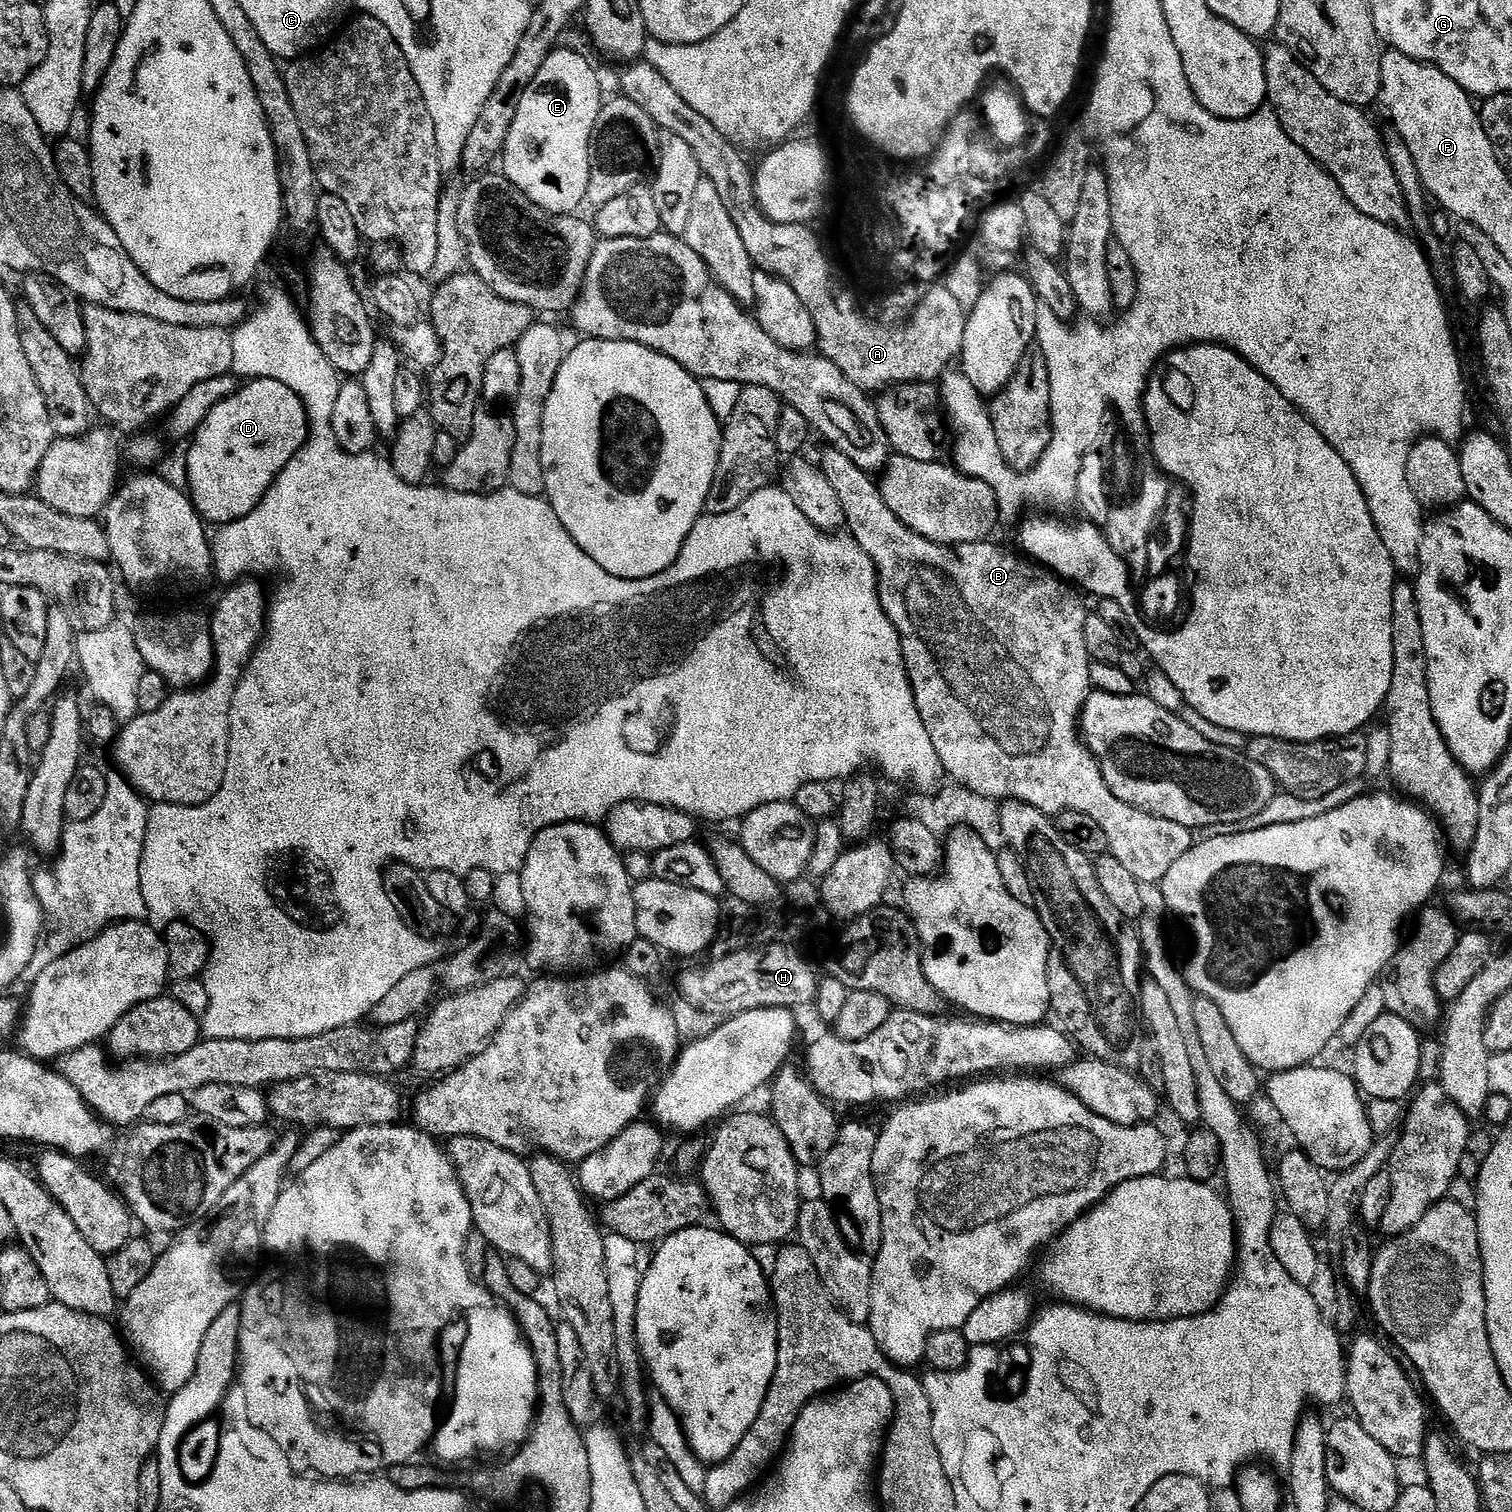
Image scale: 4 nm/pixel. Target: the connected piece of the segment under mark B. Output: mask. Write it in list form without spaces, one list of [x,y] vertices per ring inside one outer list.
[[[828,446],[825,449],[825,452],[818,457],[820,469],[826,474],[826,479],[830,481],[830,487],[838,493],[838,502],[842,502],[847,531],[876,564],[876,577],[880,580],[882,610],[888,615],[894,630],[898,630],[900,635],[902,658],[906,662],[906,670],[912,683],[914,702],[918,706],[918,714],[922,714],[922,722],[930,734],[930,742],[934,742],[934,751],[938,753],[945,773],[957,785],[968,788],[974,794],[984,796],[986,799],[997,802],[1005,800],[1026,802],[1030,806],[1048,813],[1053,818],[1064,811],[1081,811],[1082,814],[1088,814],[1102,826],[1103,833],[1106,834],[1108,852],[1114,858],[1118,858],[1118,862],[1124,863],[1129,868],[1130,874],[1134,874],[1134,878],[1138,878],[1141,884],[1163,882],[1170,866],[1174,866],[1174,862],[1178,862],[1178,858],[1182,858],[1182,854],[1186,854],[1192,849],[1194,832],[1193,829],[1186,826],[1178,826],[1178,822],[1158,818],[1154,814],[1138,810],[1118,799],[1110,790],[1110,786],[1106,786],[1106,778],[1102,774],[1099,762],[1096,761],[1092,751],[1088,749],[1088,745],[1082,739],[1080,711],[1084,709],[1088,695],[1094,689],[1090,682],[1090,666],[1093,662],[1089,659],[1086,650],[1086,618],[1090,612],[1089,609],[1084,609],[1084,604],[1080,601],[1081,593],[1069,581],[1060,579],[1053,572],[1049,572],[1048,569],[1040,567],[1039,564],[1015,551],[1012,553],[1007,552],[1004,548],[999,548],[998,545],[992,544],[993,542],[957,544],[952,547],[935,544],[914,534],[914,530],[907,528],[894,514],[894,510],[890,510],[890,506],[886,506],[880,493],[879,483],[869,473],[854,466],[854,462],[850,462],[850,458],[846,458],[846,454],[842,454],[837,448]]]

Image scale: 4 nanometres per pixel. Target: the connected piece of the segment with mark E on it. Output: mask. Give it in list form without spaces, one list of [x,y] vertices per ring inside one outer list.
[[[564,47],[548,53],[542,70],[538,70],[534,82],[526,86],[522,102],[518,102],[518,114],[502,153],[502,172],[542,210],[572,214],[588,198],[590,138],[594,122],[598,122],[602,95],[591,62],[582,53]]]

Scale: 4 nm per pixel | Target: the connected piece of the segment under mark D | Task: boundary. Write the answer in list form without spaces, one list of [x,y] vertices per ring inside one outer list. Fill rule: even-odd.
[[[249,380],[237,387],[236,393],[226,402],[218,402],[210,414],[206,414],[206,422],[191,437],[188,448],[188,484],[187,491],[192,497],[192,505],[209,525],[223,526],[240,520],[270,490],[270,486],[286,470],[290,458],[302,450],[308,440],[308,415],[304,404],[290,390],[290,386],[282,386],[277,380]]]

